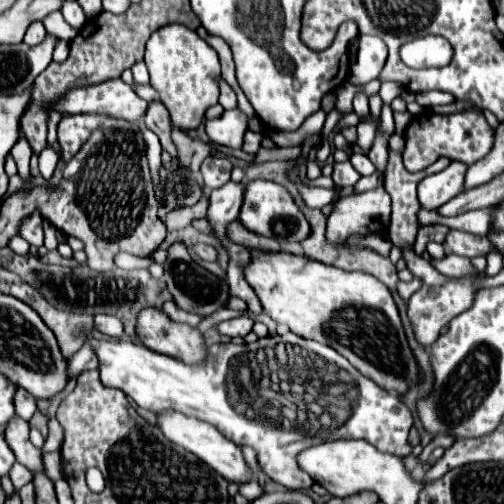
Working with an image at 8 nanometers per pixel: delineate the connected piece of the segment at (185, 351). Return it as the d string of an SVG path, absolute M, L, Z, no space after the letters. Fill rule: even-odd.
M156 306L144 308L138 314L136 336L142 340L146 348L180 358L188 364L202 362L206 354L204 338L198 328L170 320L168 314Z

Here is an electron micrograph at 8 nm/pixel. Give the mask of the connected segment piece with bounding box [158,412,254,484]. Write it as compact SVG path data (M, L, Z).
M164 412L164 414L158 416L158 428L164 432L164 436L168 440L172 440L172 442L180 444L182 448L186 448L188 452L196 454L202 462L206 462L212 470L216 470L228 482L248 484L248 482L254 480L254 472L246 464L242 448L236 446L234 442L230 442L228 438L224 438L214 426L210 426L202 420L196 420L196 418L186 418L184 414L178 414L178 412Z

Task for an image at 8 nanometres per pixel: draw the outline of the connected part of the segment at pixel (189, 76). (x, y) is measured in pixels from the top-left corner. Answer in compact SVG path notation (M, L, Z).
M168 24L150 36L144 62L150 72L150 84L158 92L160 102L168 108L172 122L182 130L198 128L206 108L218 102L220 58L216 50L184 24Z

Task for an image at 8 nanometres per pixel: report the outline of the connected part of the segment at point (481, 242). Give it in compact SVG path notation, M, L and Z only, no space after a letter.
M448 230L446 238L444 238L444 246L458 256L464 258L474 258L474 256L486 256L494 244L488 238L480 238L468 232L460 232L460 230Z

